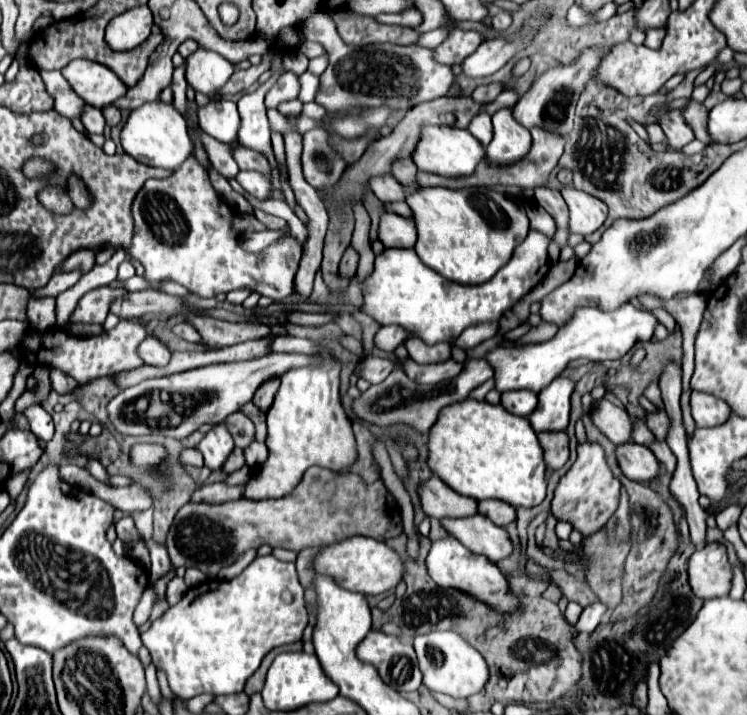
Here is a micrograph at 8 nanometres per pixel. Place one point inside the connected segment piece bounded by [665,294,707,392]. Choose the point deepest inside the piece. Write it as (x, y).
(688, 313)

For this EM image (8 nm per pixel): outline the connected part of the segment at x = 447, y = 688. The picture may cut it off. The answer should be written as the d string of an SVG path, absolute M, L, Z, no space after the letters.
M453 630L421 634L415 638L413 646L419 658L419 668L423 672L423 684L431 692L443 692L451 698L469 698L471 694L483 690L483 686L489 680L489 670L479 650L475 650L467 640L463 640L463 636L455 634Z

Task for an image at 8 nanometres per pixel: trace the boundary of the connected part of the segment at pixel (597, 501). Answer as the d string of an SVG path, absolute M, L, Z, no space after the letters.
M585 442L579 444L577 448L577 460L569 468L569 472L561 478L555 498L551 502L551 512L557 520L567 520L577 528L583 536L595 534L599 528L607 524L607 520L613 516L613 512L619 506L619 492L621 492L621 482L613 476L605 450L597 442Z

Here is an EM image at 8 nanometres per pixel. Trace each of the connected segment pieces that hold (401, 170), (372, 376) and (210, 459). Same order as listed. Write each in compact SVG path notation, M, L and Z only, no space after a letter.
M397 160L395 162L395 166L393 166L393 176L407 188L407 190L411 190L411 192L417 192L417 190L421 190L421 186L417 184L417 166L415 166L415 162L413 160Z
M367 356L365 366L363 366L363 378L369 380L371 384L379 384L379 382L383 382L385 376L389 376L391 370L393 370L393 362L391 360Z
M217 424L207 432L207 436L199 442L197 448L203 452L205 466L209 466L211 470L221 470L235 446L227 428L223 424Z

